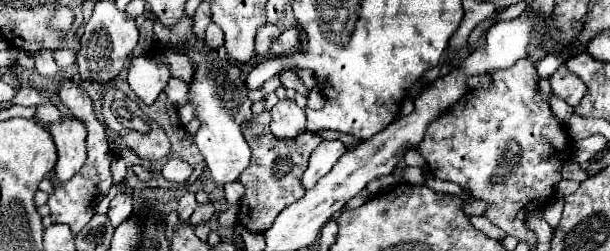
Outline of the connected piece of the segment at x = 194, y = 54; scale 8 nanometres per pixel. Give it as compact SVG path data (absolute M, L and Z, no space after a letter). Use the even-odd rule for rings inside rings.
M185 16L177 26L163 26L159 20L153 26L155 42L161 46L173 44L177 52L189 56L189 60L197 66L193 74L193 82L189 84L189 104L197 106L197 118L201 122L199 132L195 134L195 144L201 150L211 178L219 184L235 182L239 174L249 166L251 150L243 138L241 124L251 116L253 102L247 98L247 86L241 78L243 68L233 62L229 56L219 58L217 50L207 46L205 38L197 38L193 32L193 18ZM189 46L189 48L187 48Z

